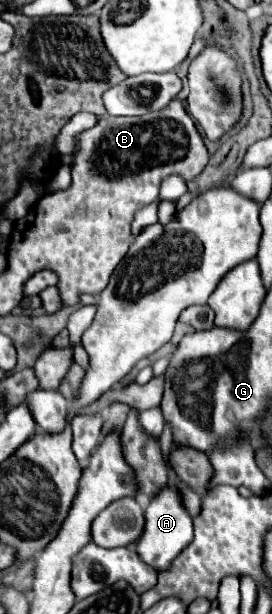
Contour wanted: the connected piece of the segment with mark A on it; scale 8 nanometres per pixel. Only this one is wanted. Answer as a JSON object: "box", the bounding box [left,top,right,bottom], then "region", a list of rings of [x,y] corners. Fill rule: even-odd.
{"box":[136,486,192,572],"region":[[[174,486],[162,488],[158,496],[150,500],[144,516],[146,516],[146,528],[136,544],[136,554],[144,564],[154,568],[156,572],[168,570],[170,562],[180,554],[180,550],[192,542],[192,518],[182,506],[182,498]]]}

